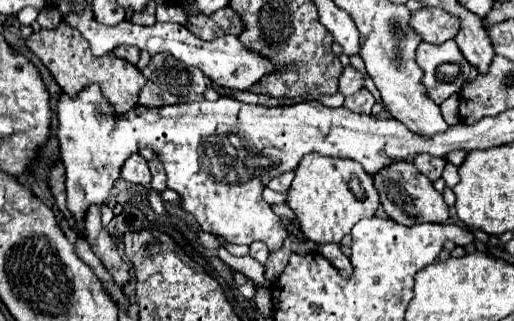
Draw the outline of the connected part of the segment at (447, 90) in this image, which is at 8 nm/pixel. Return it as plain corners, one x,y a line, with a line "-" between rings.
454,40
438,46
420,42
416,62
424,72
422,84
426,88
426,96
436,104
442,104
446,98
456,94
470,74
470,64
466,64
462,52
458,52

